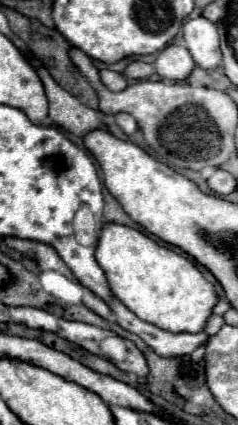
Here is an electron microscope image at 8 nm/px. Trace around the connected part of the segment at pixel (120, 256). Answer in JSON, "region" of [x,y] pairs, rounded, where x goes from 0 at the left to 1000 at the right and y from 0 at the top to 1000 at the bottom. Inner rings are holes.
{"region":[[[437,527],[403,579],[403,616],[437,635],[479,701],[588,753],[706,781],[849,781],[916,711],[899,673],[782,602],[513,527]]]}

